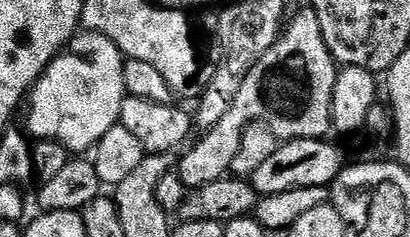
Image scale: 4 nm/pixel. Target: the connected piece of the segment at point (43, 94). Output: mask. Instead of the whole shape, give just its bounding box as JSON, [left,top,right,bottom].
[26,33,126,156]

